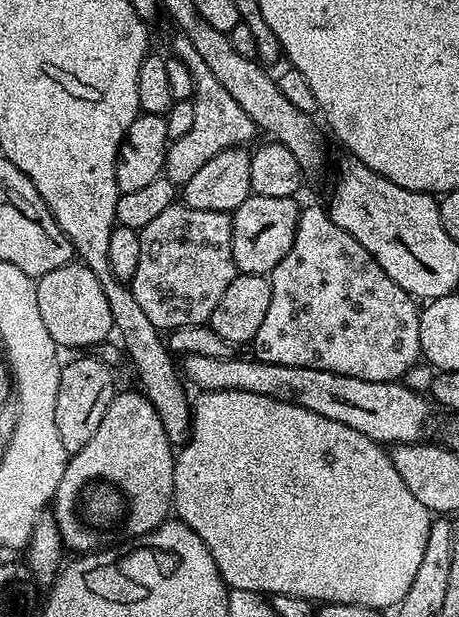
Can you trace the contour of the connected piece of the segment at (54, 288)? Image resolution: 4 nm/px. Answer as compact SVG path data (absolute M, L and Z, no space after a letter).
M72 262L57 266L57 270L49 270L49 274L35 280L35 289L45 330L49 330L49 338L53 338L60 349L91 350L112 335L115 323L113 314L109 314L109 298L105 298L105 290L101 290L97 274L93 274L93 270L89 270L82 262Z

